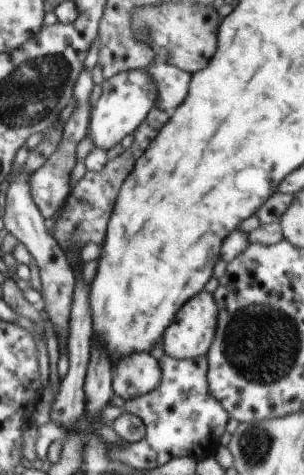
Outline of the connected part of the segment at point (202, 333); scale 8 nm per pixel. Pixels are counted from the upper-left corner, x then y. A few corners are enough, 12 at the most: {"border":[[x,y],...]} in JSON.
{"border":[[203,290],[188,300],[162,336],[176,359],[204,357],[218,308]]}

